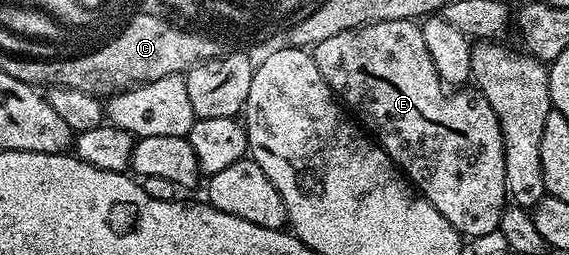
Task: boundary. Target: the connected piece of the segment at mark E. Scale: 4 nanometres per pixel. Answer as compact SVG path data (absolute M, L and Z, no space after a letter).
M381 19L378 23L364 23L320 41L312 54L335 96L357 116L361 126L389 153L395 167L421 195L448 217L459 235L473 237L498 231L502 209L508 203L500 121L492 105L477 90L447 90L436 73L428 45L424 45L421 26L415 20Z

